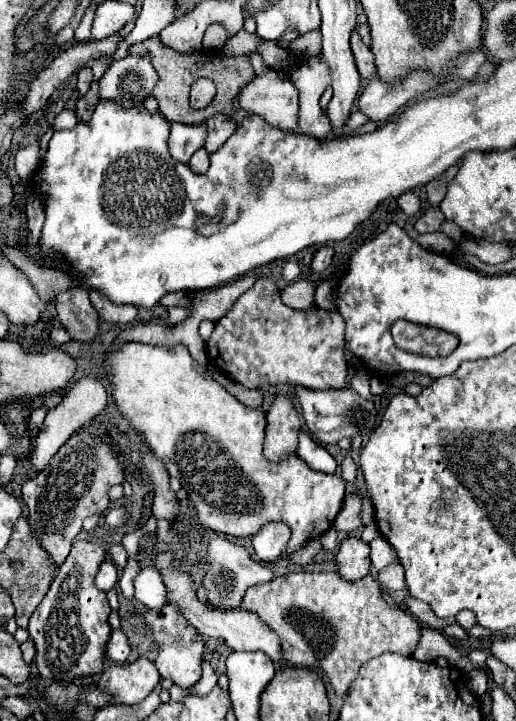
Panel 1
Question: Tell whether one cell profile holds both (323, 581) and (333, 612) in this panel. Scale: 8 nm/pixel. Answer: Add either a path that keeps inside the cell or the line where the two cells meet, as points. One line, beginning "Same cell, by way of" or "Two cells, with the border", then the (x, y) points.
Same cell, by way of (323, 596)

